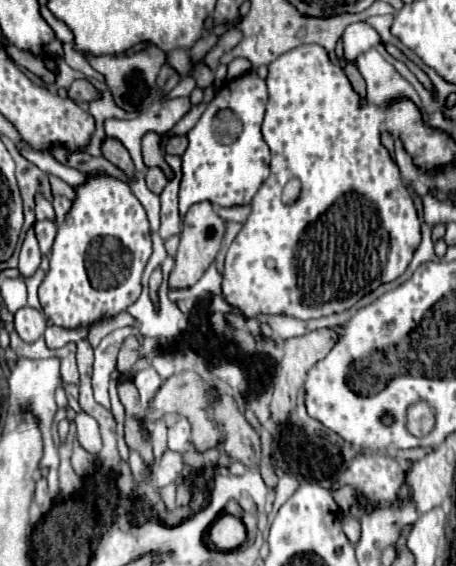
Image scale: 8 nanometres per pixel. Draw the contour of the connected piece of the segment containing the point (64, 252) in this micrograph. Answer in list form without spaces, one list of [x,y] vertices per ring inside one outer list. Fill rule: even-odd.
[[[89,177],[87,185],[77,187],[75,191],[77,199],[57,229],[49,257],[51,267],[39,287],[39,299],[47,321],[65,329],[75,329],[79,325],[91,325],[99,319],[113,317],[135,303],[141,293],[141,273],[151,257],[147,215],[127,183],[113,177]],[[99,237],[113,237],[123,245],[123,249],[99,245],[95,253],[107,255],[107,259],[99,257],[99,265],[87,265],[87,261],[91,263],[89,245]]]

